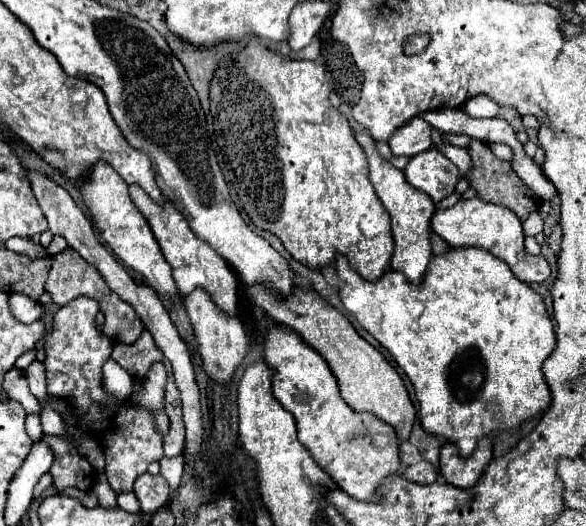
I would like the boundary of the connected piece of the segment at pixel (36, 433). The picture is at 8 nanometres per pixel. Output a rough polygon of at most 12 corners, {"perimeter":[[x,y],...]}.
{"perimeter":[[37,414],[27,415],[25,428],[33,442],[41,440],[43,430]]}

